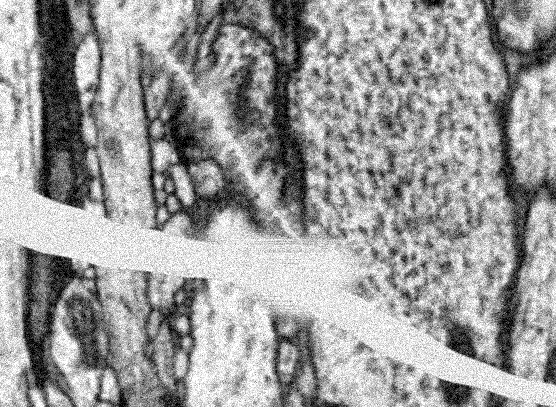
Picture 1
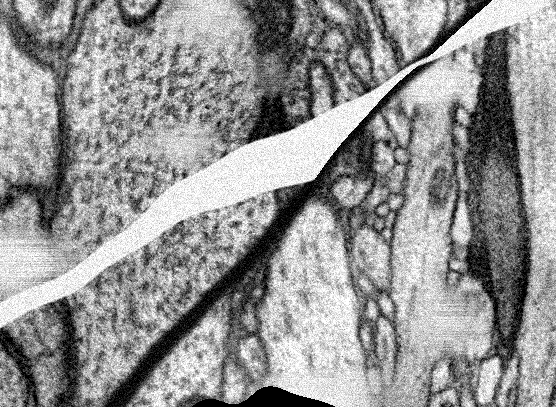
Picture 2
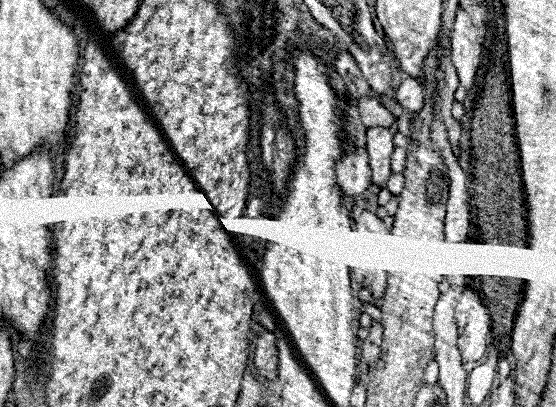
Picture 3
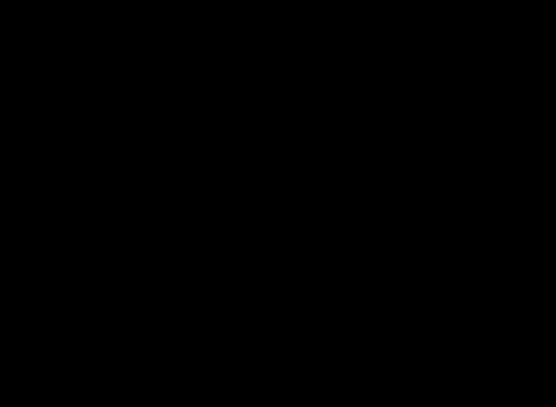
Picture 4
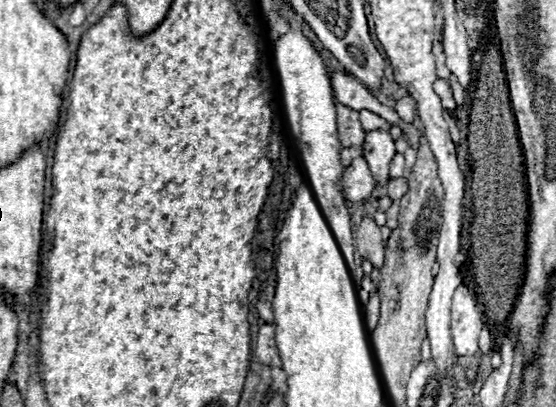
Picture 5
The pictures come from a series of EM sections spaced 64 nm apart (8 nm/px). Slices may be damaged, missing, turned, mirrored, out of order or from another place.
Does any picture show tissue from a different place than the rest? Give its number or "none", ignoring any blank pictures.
none

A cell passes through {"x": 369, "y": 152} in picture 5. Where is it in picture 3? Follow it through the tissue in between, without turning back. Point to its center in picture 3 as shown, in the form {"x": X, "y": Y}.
{"x": 380, "y": 144}

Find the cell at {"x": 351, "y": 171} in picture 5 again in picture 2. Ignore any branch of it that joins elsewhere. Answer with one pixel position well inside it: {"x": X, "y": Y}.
{"x": 350, "y": 190}

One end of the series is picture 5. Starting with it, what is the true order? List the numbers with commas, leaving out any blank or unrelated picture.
5, 3, 2, 1

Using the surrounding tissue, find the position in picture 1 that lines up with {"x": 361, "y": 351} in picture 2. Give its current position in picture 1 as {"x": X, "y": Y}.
{"x": 189, "y": 346}

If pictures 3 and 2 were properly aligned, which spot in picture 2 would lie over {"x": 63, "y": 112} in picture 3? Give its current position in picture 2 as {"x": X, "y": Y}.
{"x": 49, "y": 134}

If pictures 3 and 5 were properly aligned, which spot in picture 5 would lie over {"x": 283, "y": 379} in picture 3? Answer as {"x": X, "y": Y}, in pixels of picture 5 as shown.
{"x": 288, "y": 366}

